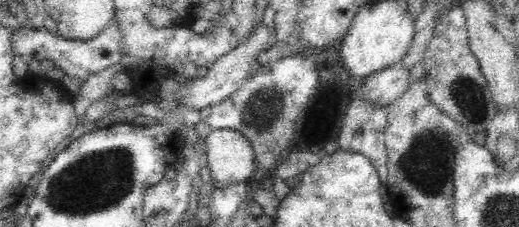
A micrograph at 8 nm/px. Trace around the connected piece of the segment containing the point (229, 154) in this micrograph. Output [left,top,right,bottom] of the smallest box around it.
[205,129,256,185]

